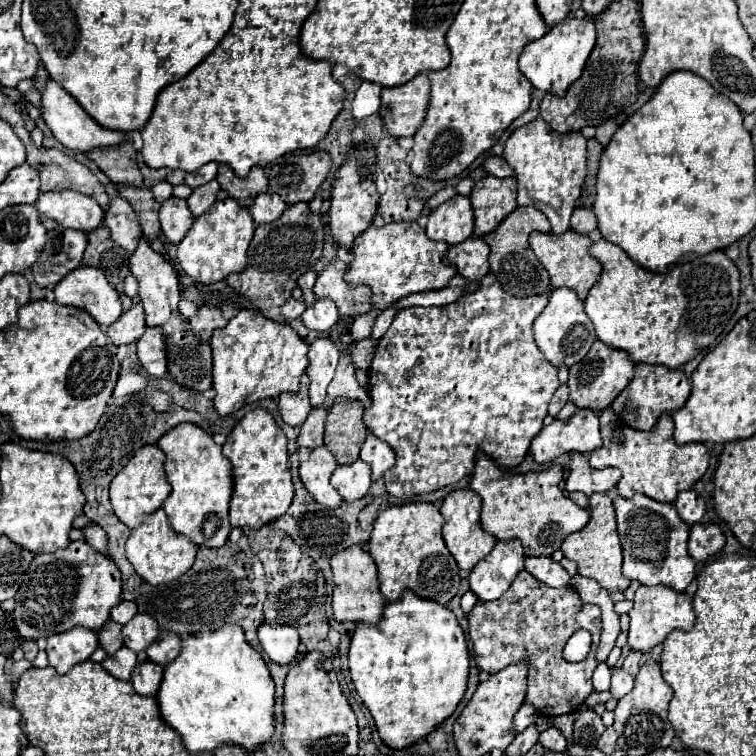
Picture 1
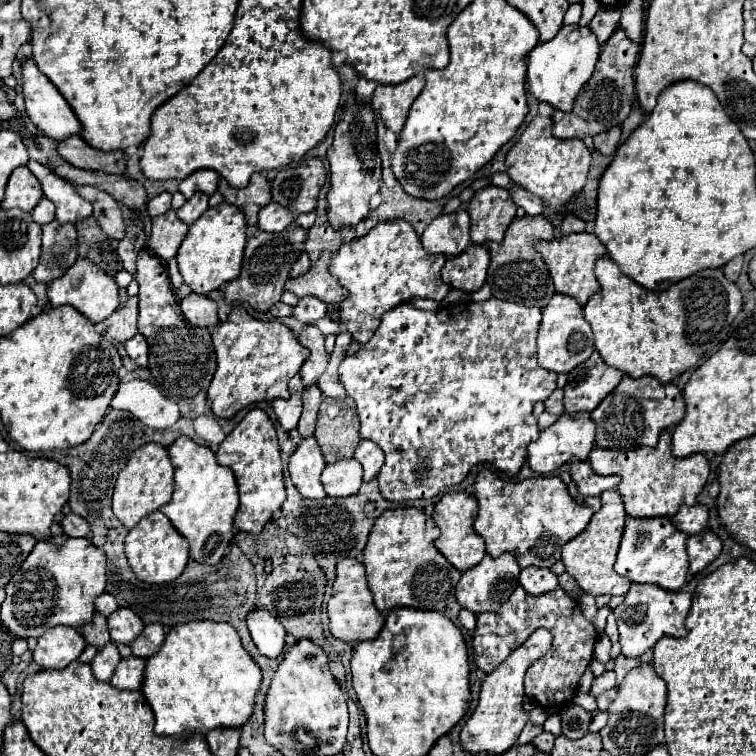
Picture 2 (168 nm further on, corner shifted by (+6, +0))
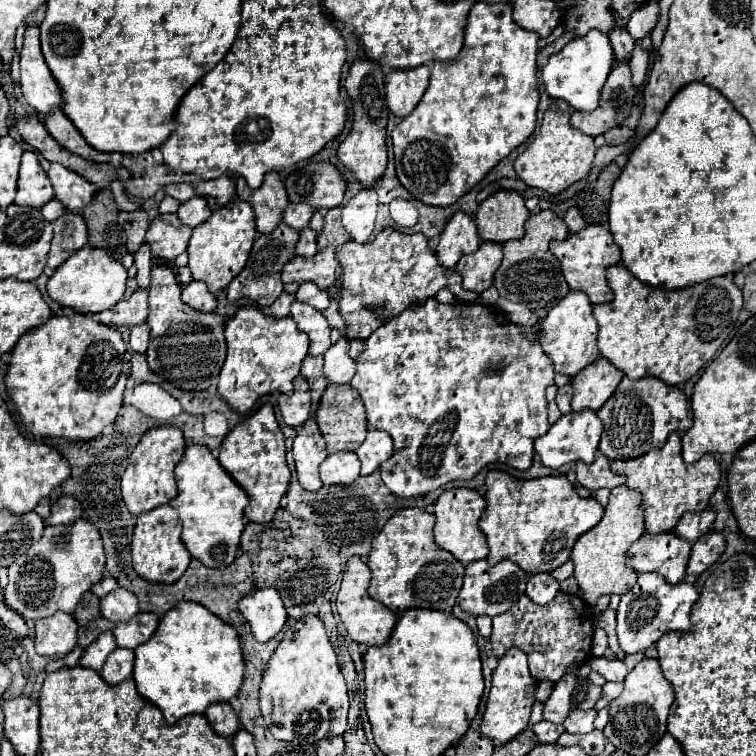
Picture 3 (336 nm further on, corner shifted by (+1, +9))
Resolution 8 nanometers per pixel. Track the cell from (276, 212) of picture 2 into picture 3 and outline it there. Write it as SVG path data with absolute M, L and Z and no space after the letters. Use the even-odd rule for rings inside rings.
M290 202L290 204L284 208L282 222L288 224L290 228L294 228L294 230L302 230L302 228L308 226L308 220L310 220L312 212L314 212L312 206L306 206L306 204L302 204L302 202L300 202L300 204L292 204L292 202Z

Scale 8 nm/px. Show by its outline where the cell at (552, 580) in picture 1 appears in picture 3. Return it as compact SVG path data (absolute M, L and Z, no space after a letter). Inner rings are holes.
M548 572L530 574L528 586L526 586L526 594L528 594L528 598L532 598L532 602L546 604L558 594L558 582Z

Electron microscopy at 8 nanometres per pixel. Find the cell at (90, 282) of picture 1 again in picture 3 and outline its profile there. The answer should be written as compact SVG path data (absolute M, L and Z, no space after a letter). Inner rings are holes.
M86 244L82 250L74 252L48 280L48 294L52 300L56 300L62 306L70 306L76 312L84 314L96 314L102 310L112 308L124 298L126 290L126 268L116 262L112 256L108 256L102 248L94 248Z

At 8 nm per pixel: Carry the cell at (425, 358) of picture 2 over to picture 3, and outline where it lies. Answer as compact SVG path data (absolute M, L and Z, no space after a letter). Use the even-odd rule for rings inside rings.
M428 298L424 304L408 306L402 314L398 314L398 318L386 322L386 326L380 326L364 340L364 350L356 358L356 374L350 384L352 384L352 388L356 388L360 392L360 398L364 400L368 424L376 430L388 432L394 440L394 454L380 466L384 484L390 488L392 494L410 498L410 496L424 496L452 480L470 480L486 464L492 464L492 462L506 462L518 470L530 468L532 458L534 458L534 440L538 436L546 434L546 430L550 428L548 416L546 416L548 402L546 402L544 390L546 390L546 386L554 384L554 374L556 374L554 366L552 366L550 358L546 356L546 352L542 350L540 340L528 338L524 334L524 326L510 322L502 312L498 312L498 308L494 308L490 304L474 304L474 302L440 304L436 298Z

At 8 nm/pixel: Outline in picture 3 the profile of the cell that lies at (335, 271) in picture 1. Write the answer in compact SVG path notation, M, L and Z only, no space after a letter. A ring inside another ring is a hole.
M328 246L320 252L316 252L312 258L300 258L296 256L290 260L282 270L282 282L314 282L320 288L330 288L336 284L336 280L342 278L342 266L334 258L336 248Z

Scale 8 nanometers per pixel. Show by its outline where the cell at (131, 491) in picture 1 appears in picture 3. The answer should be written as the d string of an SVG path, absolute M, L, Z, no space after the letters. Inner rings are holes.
M158 426L142 436L142 440L128 458L126 472L122 474L122 500L130 514L144 514L152 508L168 504L176 496L174 466L182 458L184 448L184 436L176 426Z

